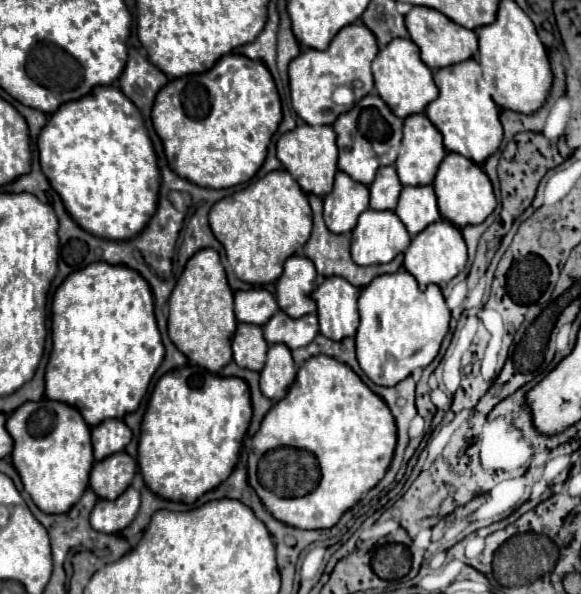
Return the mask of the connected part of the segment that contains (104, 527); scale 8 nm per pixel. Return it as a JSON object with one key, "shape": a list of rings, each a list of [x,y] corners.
{"shape":[[[129,487],[119,499],[99,499],[91,511],[91,527],[101,533],[121,533],[139,511],[139,491]]]}

